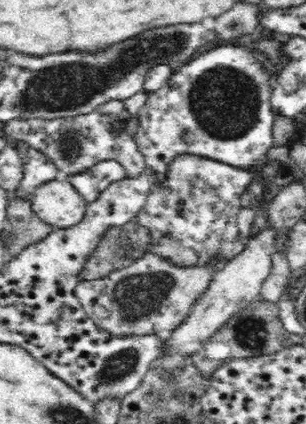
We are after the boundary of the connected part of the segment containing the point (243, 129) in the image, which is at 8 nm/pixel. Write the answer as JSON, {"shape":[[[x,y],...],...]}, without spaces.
{"shape":[[[215,47],[213,51],[199,53],[188,63],[177,68],[163,88],[150,92],[138,111],[137,146],[145,159],[145,166],[157,170],[161,181],[166,179],[169,163],[179,155],[197,155],[227,162],[239,167],[257,166],[273,146],[271,127],[276,117],[272,105],[277,72],[269,61],[261,60],[256,52],[239,47]]]}

